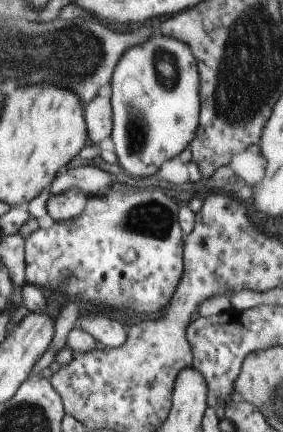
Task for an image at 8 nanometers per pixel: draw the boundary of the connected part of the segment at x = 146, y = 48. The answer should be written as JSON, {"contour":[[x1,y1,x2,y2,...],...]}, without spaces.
{"contour":[[174,38,149,39,143,47,131,47,113,73,112,135,122,169,137,179,151,178,171,159,178,157,195,138,200,117,200,82,195,57]]}

